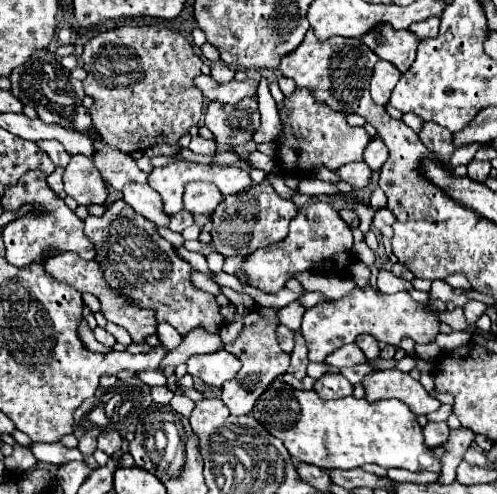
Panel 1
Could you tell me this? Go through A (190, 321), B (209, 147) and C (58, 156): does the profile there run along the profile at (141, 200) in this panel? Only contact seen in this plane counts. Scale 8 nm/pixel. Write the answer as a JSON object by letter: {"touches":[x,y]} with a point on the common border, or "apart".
{"A":{"touches":[133,209]},"B":"apart","C":"apart"}

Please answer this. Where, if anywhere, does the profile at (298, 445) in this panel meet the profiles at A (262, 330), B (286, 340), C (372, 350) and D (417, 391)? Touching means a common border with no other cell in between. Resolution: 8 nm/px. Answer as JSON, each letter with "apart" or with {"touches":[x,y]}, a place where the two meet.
{"A":{"touches":[262,392]},"B":"apart","C":"apart","D":{"touches":[394,398]}}

